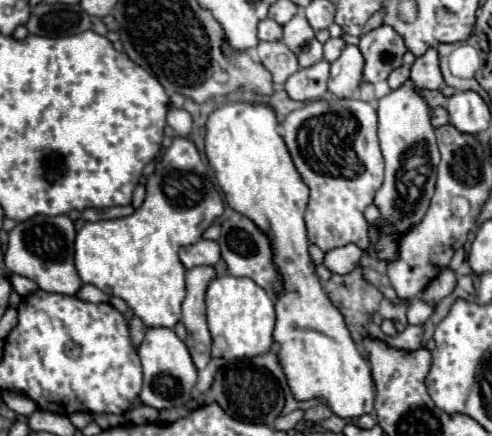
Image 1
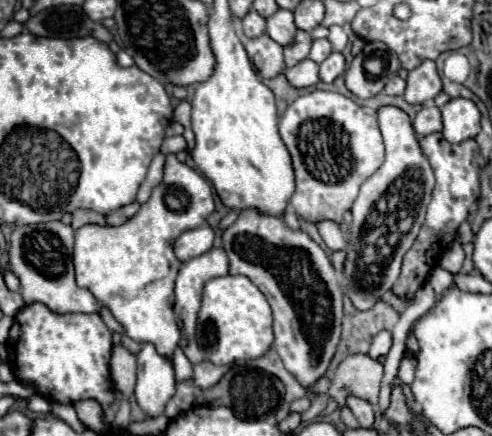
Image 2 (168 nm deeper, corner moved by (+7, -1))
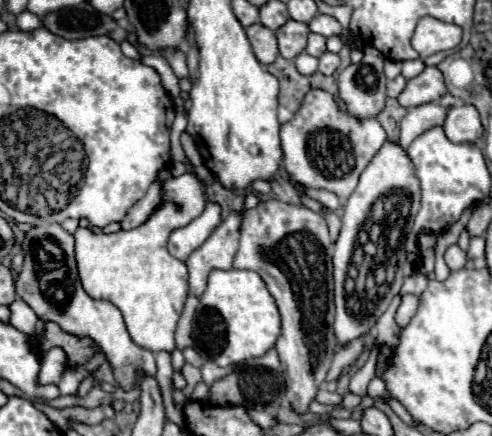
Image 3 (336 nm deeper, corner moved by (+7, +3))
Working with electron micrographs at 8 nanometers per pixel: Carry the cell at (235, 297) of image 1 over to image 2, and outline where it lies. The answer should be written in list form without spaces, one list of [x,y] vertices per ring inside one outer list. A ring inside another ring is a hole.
[[[246,276],[212,278],[204,286],[202,308],[198,314],[196,340],[204,358],[214,364],[232,364],[264,356],[272,346],[272,310],[266,296]]]

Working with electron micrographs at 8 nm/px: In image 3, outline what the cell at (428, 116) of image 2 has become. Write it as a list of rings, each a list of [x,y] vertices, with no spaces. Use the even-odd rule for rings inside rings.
[[[436,102],[410,108],[400,124],[400,146],[406,150],[416,136],[426,132],[428,128],[442,126],[444,120],[446,120],[446,108],[442,108]]]

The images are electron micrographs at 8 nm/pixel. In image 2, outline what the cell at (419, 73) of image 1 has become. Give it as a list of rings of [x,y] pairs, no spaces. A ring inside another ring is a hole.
[[[424,60],[420,66],[408,72],[404,100],[410,104],[422,104],[432,100],[440,90],[442,82],[436,72],[436,64],[432,60]]]

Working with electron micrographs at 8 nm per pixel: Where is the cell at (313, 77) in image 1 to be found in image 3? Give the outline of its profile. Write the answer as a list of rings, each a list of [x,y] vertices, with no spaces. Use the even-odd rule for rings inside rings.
[[[302,52],[300,56],[296,56],[294,64],[296,64],[296,70],[300,74],[314,74],[318,70],[318,58],[314,58],[314,56],[306,54],[306,52]]]

